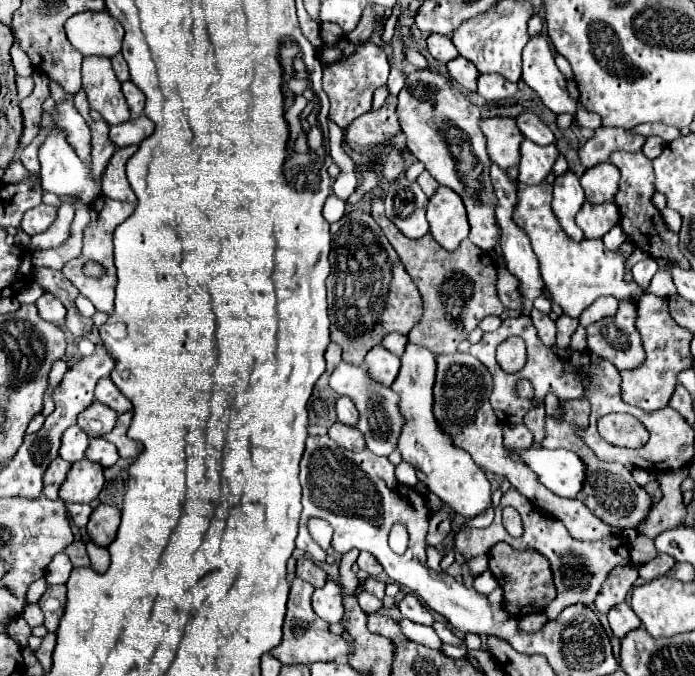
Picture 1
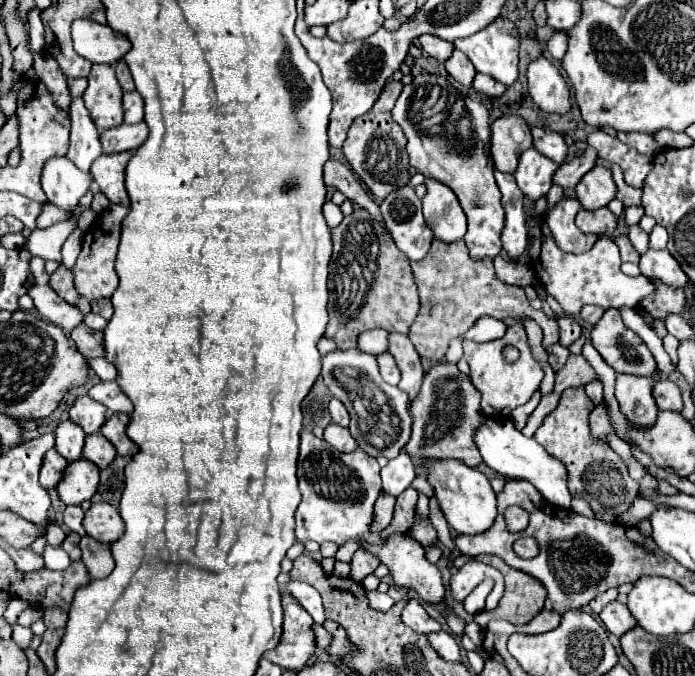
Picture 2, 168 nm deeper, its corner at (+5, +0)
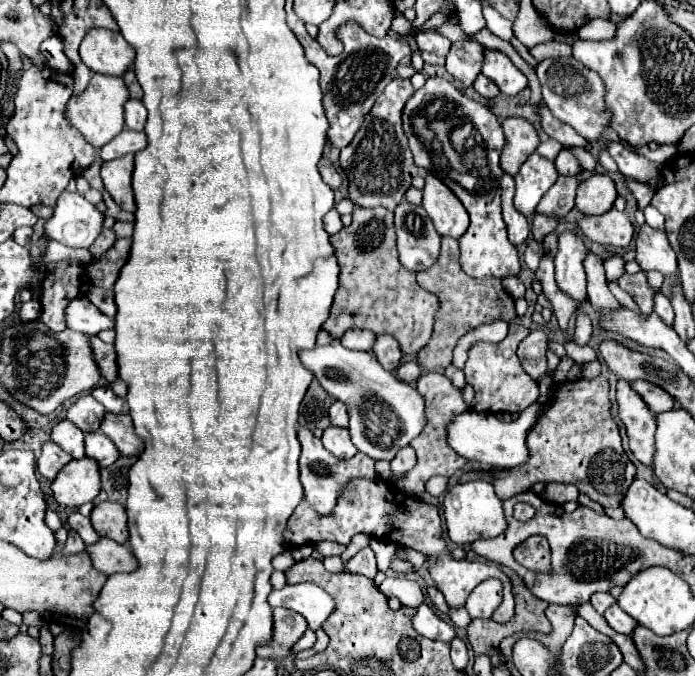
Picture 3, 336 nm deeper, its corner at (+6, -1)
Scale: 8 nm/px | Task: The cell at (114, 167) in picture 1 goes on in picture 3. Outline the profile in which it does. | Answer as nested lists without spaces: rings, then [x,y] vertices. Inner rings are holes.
[[[125,155],[113,161],[105,161],[101,167],[105,189],[111,193],[115,203],[125,211],[135,211],[135,199],[131,189],[133,161],[135,161],[135,155]]]

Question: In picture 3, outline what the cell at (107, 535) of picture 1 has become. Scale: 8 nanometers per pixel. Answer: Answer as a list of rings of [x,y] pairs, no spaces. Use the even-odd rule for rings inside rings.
[[[111,501],[99,503],[91,513],[91,523],[101,537],[113,539],[121,545],[129,541],[127,513],[125,513],[125,507],[119,503],[111,503]]]

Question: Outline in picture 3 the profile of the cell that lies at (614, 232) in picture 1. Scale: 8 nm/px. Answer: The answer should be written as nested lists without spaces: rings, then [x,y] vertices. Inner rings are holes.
[[[565,231],[559,235],[559,251],[555,255],[555,281],[561,291],[565,291],[577,303],[583,303],[587,299],[587,277],[581,263],[585,251],[585,243],[575,233]]]

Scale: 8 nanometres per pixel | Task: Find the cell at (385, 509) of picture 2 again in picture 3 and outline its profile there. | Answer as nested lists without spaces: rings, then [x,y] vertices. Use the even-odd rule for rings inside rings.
[[[355,535],[353,539],[351,539],[351,543],[347,545],[347,549],[343,551],[343,555],[341,555],[341,559],[343,561],[347,561],[347,559],[351,559],[359,549],[363,549],[363,547],[367,547],[369,545],[369,541],[371,541],[371,537],[369,535]]]

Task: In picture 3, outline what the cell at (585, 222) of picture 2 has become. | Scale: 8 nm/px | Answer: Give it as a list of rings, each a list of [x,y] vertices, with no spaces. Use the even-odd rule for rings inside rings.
[[[617,209],[607,211],[605,215],[587,215],[579,221],[583,235],[599,245],[613,245],[627,249],[633,239],[633,225],[629,217]]]

